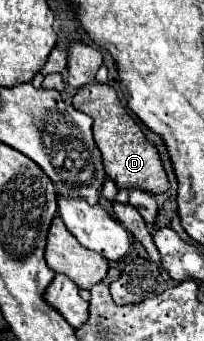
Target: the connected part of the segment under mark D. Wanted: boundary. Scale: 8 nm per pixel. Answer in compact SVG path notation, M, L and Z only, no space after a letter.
M92 82L90 86L78 90L72 98L72 106L82 110L84 114L94 118L94 140L102 150L106 174L116 182L118 188L138 188L148 194L162 194L168 190L168 178L162 168L162 160L156 148L144 138L142 130L134 122L130 114L126 114L124 106L118 100L118 94L112 86Z

